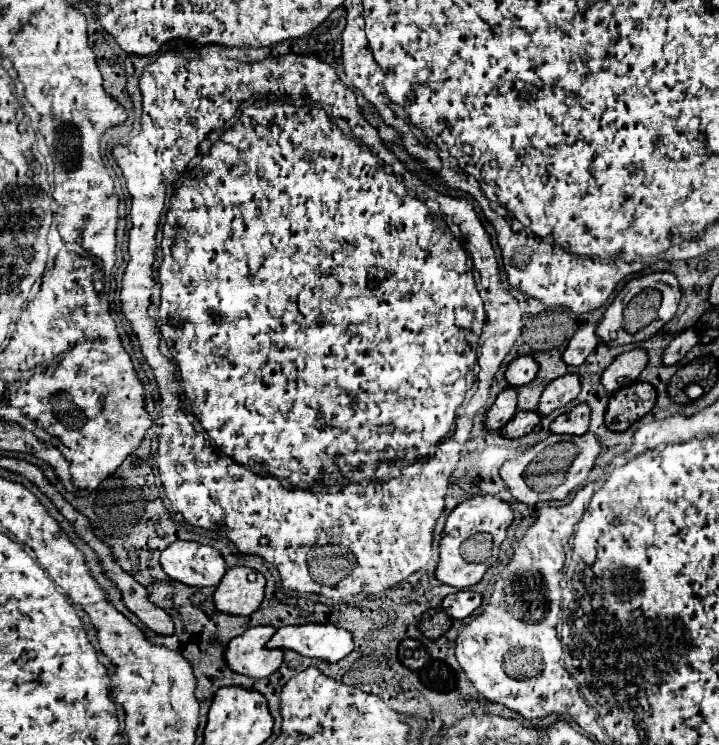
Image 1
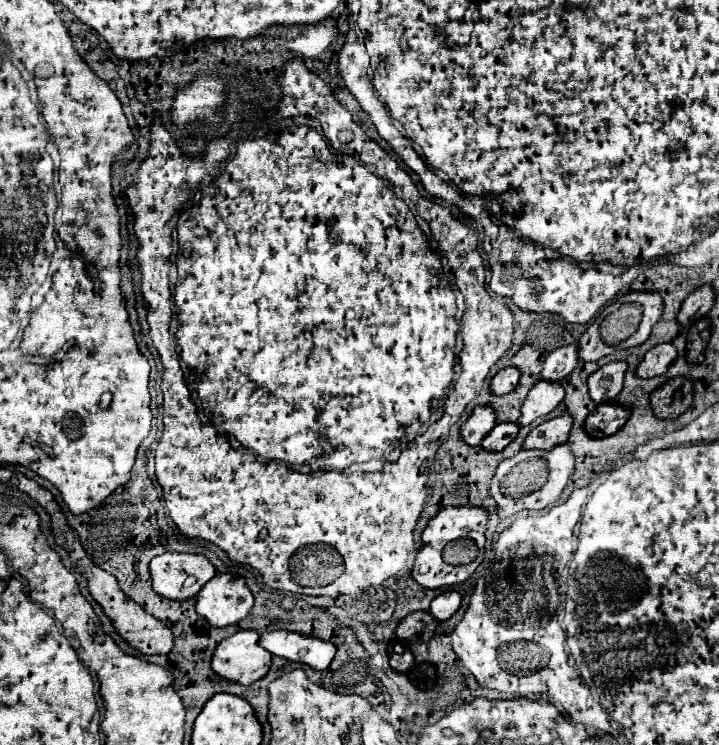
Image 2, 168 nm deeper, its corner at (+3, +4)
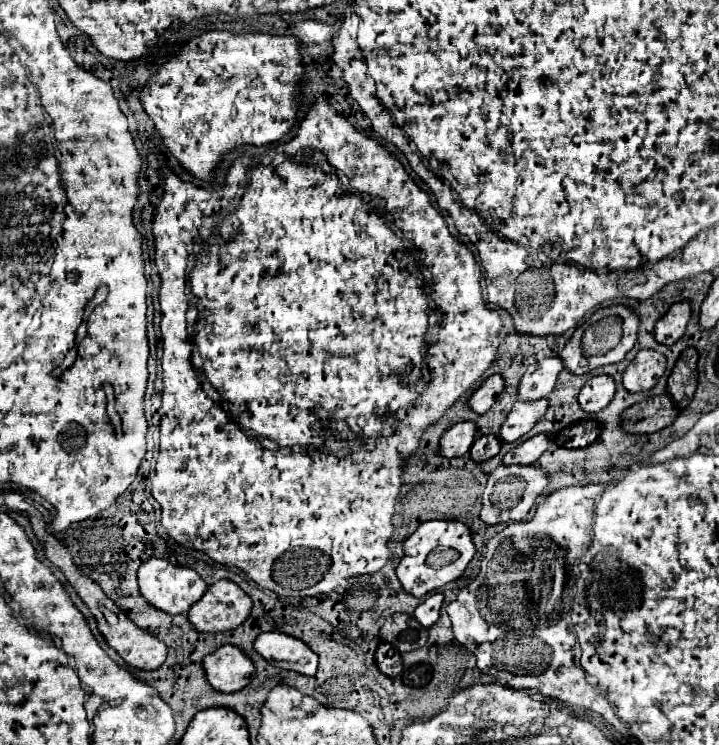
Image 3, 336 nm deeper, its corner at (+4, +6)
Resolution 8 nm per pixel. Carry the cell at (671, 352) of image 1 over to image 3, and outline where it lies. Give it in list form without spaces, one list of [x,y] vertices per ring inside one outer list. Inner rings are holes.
[[[641,350],[623,372],[623,386],[627,392],[651,390],[665,372],[665,356],[655,350]]]

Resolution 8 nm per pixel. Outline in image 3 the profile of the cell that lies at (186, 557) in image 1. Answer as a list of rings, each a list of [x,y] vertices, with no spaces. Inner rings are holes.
[[[149,558],[147,562],[141,564],[137,570],[137,580],[139,580],[139,592],[141,596],[157,610],[167,612],[171,616],[175,614],[185,614],[207,590],[207,584],[201,580],[201,576],[195,570],[173,566],[167,560],[161,558]]]

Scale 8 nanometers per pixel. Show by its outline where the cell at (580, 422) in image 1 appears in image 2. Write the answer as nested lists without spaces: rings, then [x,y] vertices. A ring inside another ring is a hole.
[[[556,416],[536,426],[524,440],[524,448],[550,450],[556,444],[564,444],[572,430],[572,416]]]

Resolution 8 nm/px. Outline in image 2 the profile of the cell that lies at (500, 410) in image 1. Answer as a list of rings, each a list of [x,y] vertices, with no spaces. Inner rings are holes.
[[[482,404],[482,406],[474,408],[472,416],[462,426],[460,432],[462,432],[462,438],[466,444],[478,446],[494,426],[496,426],[496,414],[492,412],[492,408],[488,408],[488,404]]]

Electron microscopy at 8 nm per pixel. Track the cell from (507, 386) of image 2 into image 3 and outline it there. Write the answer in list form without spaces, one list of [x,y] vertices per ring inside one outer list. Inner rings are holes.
[[[499,374],[489,376],[467,400],[467,406],[475,414],[485,414],[497,400],[497,396],[503,392],[503,378]]]

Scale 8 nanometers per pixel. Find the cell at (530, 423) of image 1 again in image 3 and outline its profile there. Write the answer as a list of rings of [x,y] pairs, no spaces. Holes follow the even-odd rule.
[[[481,436],[473,442],[469,456],[471,456],[473,462],[485,462],[485,460],[499,454],[499,450],[501,450],[499,446],[501,446],[501,442],[499,442],[497,436]]]

